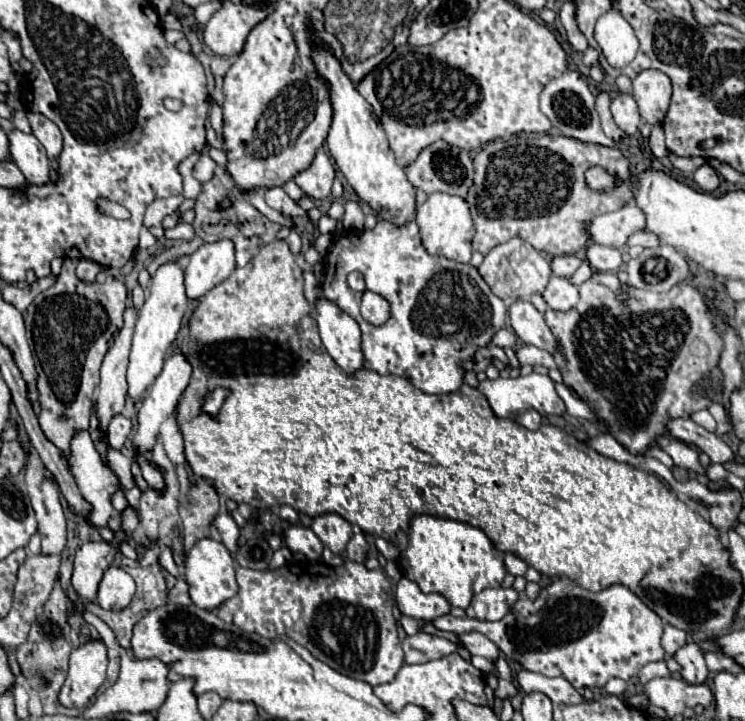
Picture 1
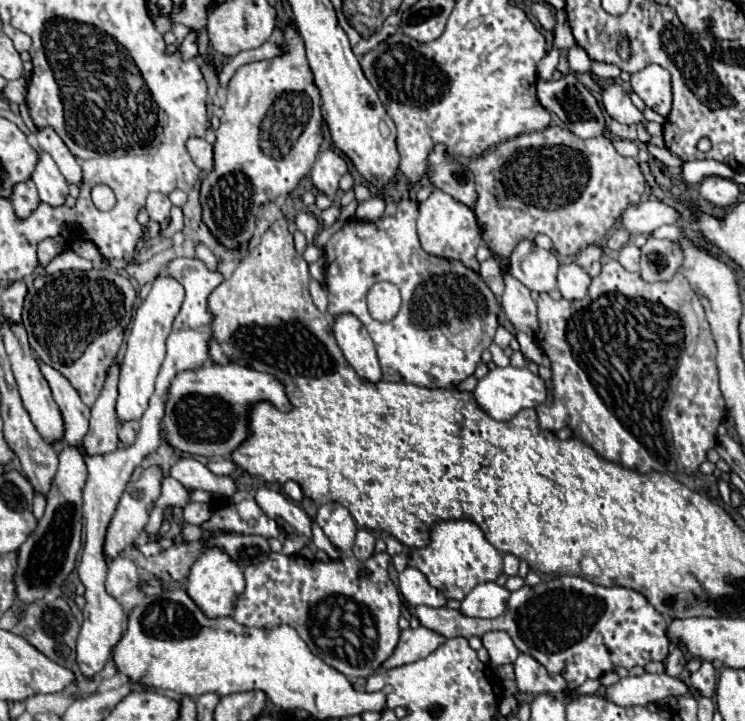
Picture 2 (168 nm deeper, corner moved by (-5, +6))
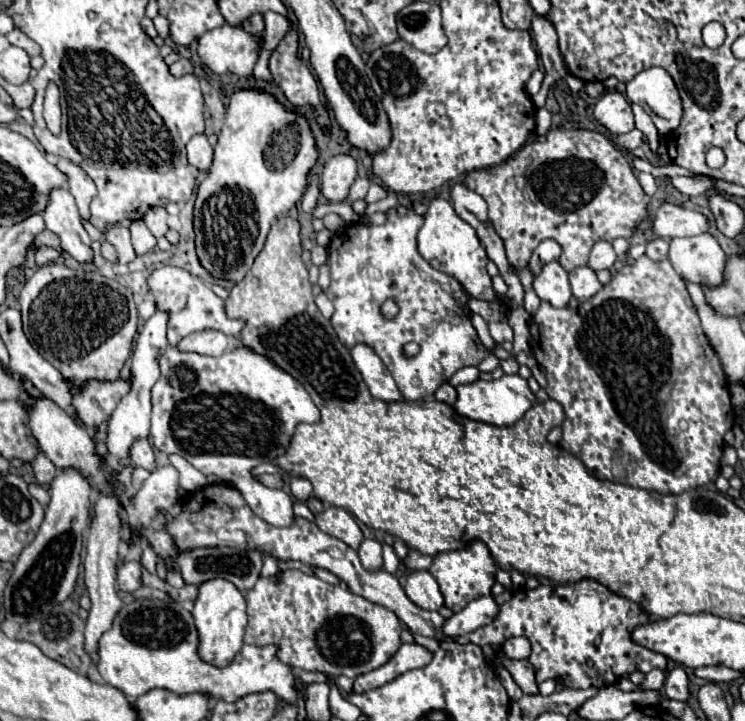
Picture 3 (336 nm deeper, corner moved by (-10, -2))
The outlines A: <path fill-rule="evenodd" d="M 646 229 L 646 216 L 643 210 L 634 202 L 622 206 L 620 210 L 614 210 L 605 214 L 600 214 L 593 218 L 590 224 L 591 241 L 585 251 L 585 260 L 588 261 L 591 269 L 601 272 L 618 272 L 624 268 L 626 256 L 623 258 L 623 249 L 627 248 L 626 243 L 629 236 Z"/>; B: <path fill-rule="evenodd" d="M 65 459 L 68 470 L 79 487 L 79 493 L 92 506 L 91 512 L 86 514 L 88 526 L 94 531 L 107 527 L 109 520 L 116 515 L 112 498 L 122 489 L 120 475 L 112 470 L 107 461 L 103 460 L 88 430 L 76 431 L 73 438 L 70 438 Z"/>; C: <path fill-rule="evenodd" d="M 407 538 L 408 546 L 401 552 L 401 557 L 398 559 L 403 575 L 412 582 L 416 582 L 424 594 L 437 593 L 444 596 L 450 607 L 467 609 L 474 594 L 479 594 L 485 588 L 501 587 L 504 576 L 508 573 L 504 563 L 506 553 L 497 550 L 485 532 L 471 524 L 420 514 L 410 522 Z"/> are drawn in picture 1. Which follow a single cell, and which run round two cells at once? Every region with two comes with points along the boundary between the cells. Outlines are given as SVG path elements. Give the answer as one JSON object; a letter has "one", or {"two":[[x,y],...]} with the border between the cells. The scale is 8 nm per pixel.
{"A":{"two":[[591,239],[593,242],[617,247],[622,250]]},"B":"one","C":"one"}

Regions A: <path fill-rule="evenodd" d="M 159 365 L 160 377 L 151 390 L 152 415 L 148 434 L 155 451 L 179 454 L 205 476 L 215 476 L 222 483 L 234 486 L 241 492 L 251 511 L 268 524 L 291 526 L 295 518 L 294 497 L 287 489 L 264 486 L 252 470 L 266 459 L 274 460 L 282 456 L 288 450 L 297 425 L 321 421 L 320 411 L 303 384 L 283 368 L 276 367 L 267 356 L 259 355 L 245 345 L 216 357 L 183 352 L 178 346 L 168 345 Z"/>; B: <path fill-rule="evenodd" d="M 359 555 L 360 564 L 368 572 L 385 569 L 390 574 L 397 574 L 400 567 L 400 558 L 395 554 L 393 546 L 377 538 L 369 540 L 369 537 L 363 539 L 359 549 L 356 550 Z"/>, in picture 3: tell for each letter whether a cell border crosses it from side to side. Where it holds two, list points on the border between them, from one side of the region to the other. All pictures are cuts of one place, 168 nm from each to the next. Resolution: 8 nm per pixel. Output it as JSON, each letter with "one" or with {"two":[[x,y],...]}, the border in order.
{"A":"one","B":{"two":[[380,540],[381,554],[384,568]]}}

